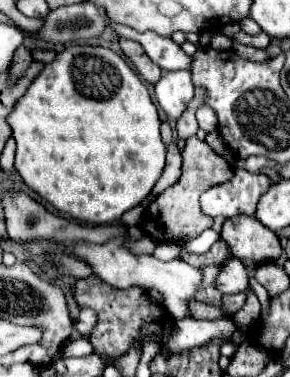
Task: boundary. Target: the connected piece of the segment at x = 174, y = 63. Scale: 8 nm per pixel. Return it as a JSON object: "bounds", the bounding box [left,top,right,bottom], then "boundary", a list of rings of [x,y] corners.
{"bounds":[109,19,193,71],"boundary":[[[109,19],[109,26],[115,29],[121,37],[129,37],[135,39],[137,43],[141,43],[141,47],[145,49],[145,53],[163,69],[163,71],[177,71],[177,69],[191,69],[193,57],[183,53],[183,49],[173,43],[169,37],[161,37],[153,31],[145,31],[145,33],[137,33],[129,27],[117,25],[113,20]]]}

